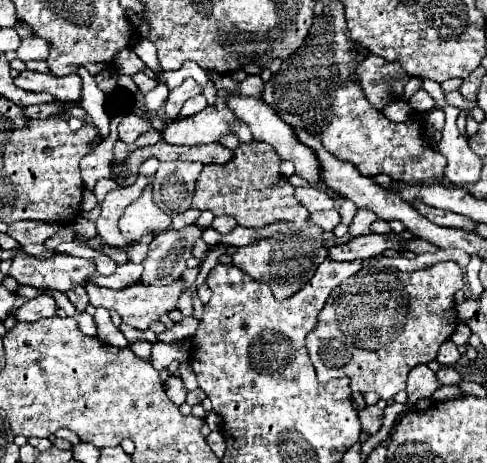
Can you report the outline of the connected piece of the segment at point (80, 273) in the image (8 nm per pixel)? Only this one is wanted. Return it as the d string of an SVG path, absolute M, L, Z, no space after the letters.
M18 252L12 260L8 276L18 284L34 286L40 290L60 290L68 292L78 284L86 284L86 278L96 272L90 260L56 254L48 260L36 260L26 252Z

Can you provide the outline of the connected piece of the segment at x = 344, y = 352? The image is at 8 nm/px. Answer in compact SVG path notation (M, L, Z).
M440 262L418 272L360 270L332 290L316 330L306 338L318 380L346 376L352 392L378 392L380 398L392 400L406 388L410 370L434 360L440 344L452 336L458 326L454 294L462 286L462 270L456 262Z

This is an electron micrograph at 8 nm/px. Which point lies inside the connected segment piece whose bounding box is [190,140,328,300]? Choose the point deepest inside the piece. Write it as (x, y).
(251, 188)

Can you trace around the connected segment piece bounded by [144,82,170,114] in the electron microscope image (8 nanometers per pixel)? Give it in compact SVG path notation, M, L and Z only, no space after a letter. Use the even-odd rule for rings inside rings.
M158 82L158 86L152 90L152 92L148 92L146 94L146 108L148 108L148 112L152 112L152 114L156 114L162 106L164 106L164 100L168 98L168 88L166 88L166 84L164 82Z

